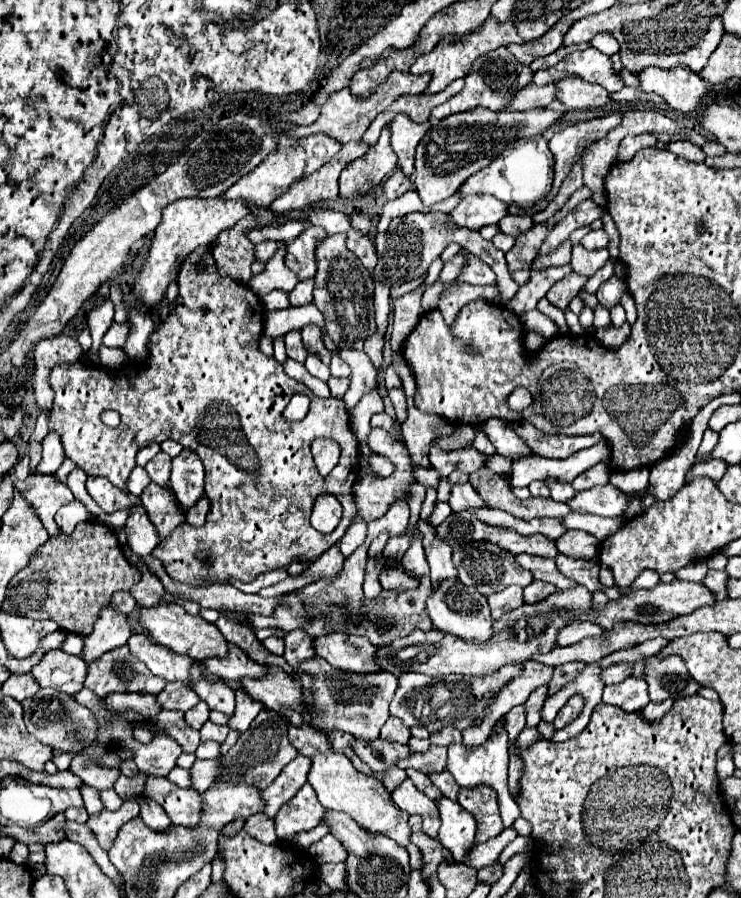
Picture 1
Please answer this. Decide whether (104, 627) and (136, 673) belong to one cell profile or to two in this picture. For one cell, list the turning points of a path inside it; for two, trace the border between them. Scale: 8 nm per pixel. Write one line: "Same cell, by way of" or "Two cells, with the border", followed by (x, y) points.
Two cells, with the border (88, 663), (98, 660), (101, 656), (103, 656), (103, 654), (106, 654), (107, 652), (114, 650), (115, 648), (120, 648), (121, 646), (126, 645)

